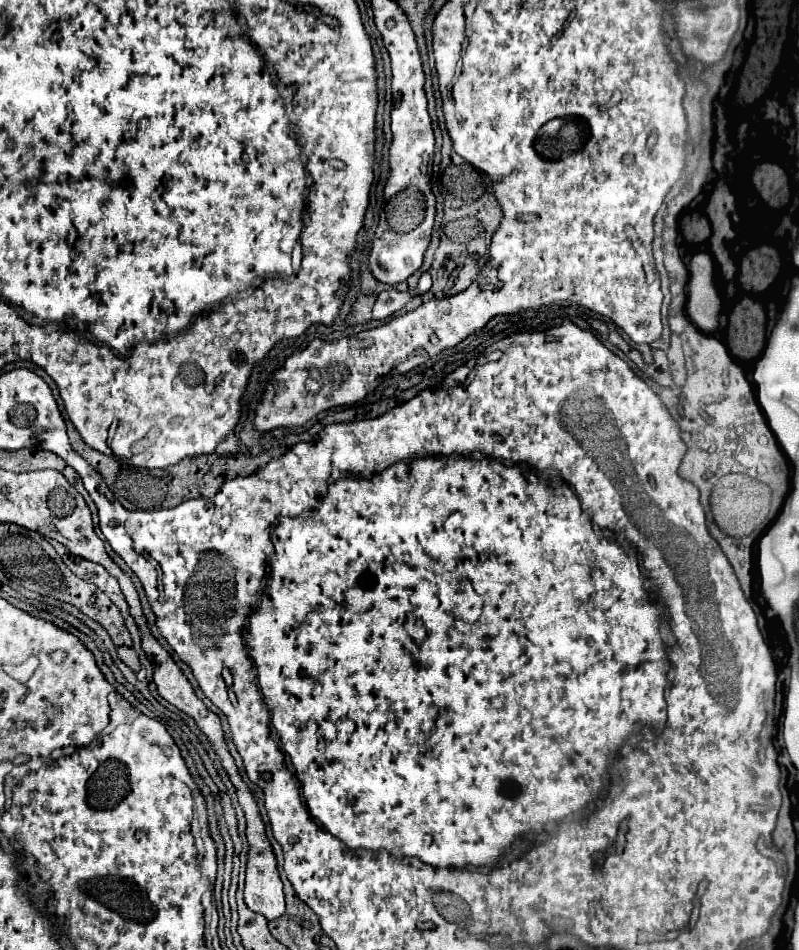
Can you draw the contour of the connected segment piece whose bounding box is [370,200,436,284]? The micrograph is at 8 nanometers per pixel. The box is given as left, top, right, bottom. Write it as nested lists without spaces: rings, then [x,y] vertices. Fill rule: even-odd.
[[[428,200],[428,212],[426,212],[426,218],[424,218],[426,222],[422,222],[414,230],[414,236],[388,236],[390,226],[384,228],[384,224],[382,224],[382,228],[378,228],[380,236],[374,236],[374,246],[372,246],[372,252],[370,252],[370,270],[380,282],[384,282],[384,284],[404,282],[408,276],[412,276],[422,266],[424,252],[428,250],[430,234],[432,234],[432,228],[434,228],[434,214],[436,214],[436,202]]]

